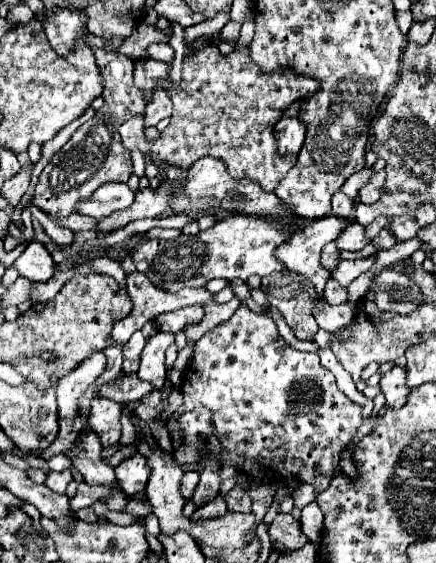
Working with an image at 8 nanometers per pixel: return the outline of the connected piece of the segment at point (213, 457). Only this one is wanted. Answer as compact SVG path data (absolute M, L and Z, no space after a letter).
M198 407L196 411L186 411L178 417L178 425L180 425L184 439L182 439L182 445L174 451L174 457L180 463L200 465L200 469L198 469L200 483L192 495L192 503L196 507L200 507L200 505L206 505L208 501L212 501L220 493L220 483L222 483L222 479L220 479L220 443L218 443L218 437L214 435L212 411L206 407Z

